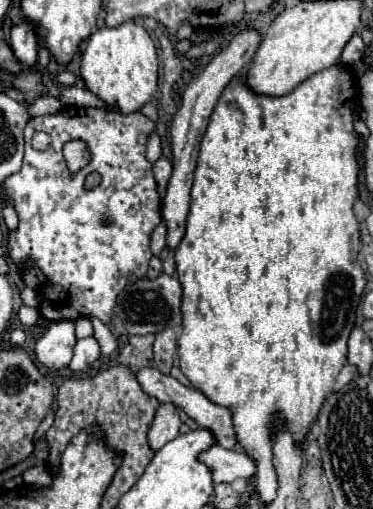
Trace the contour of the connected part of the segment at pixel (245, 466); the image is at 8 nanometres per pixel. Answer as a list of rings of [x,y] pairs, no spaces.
[[[212,446],[200,454],[200,460],[210,468],[216,484],[234,482],[238,478],[252,478],[256,474],[256,462],[242,450],[226,450]]]

